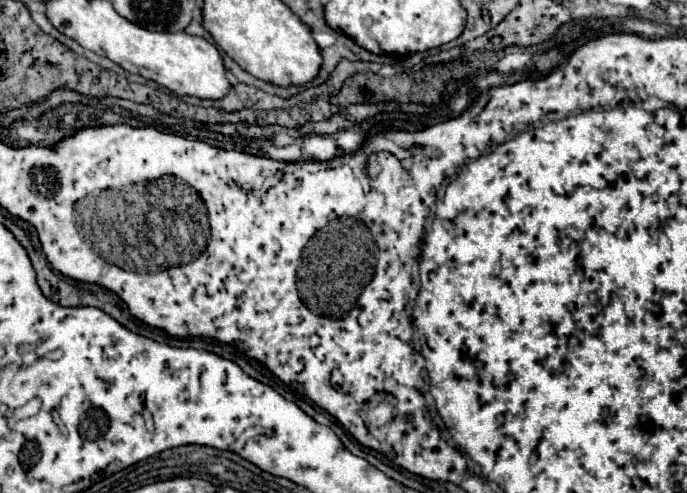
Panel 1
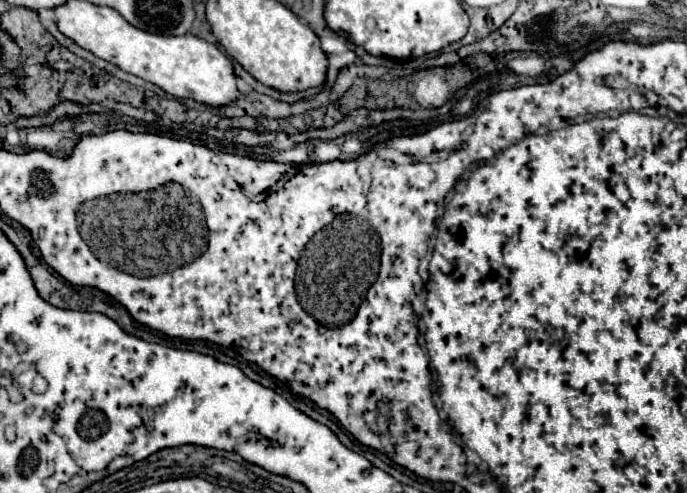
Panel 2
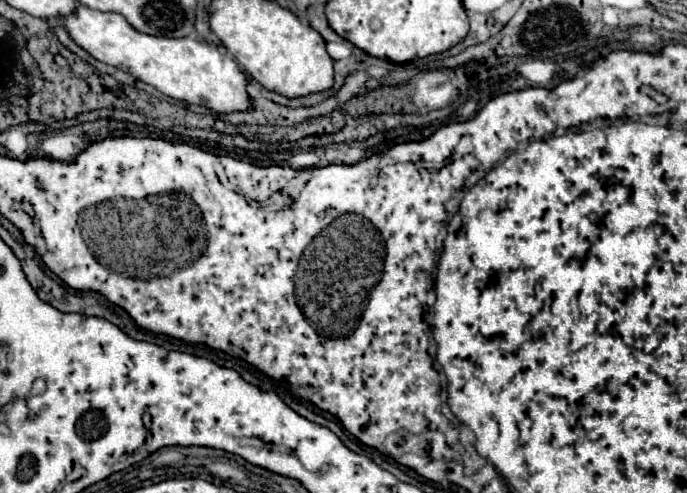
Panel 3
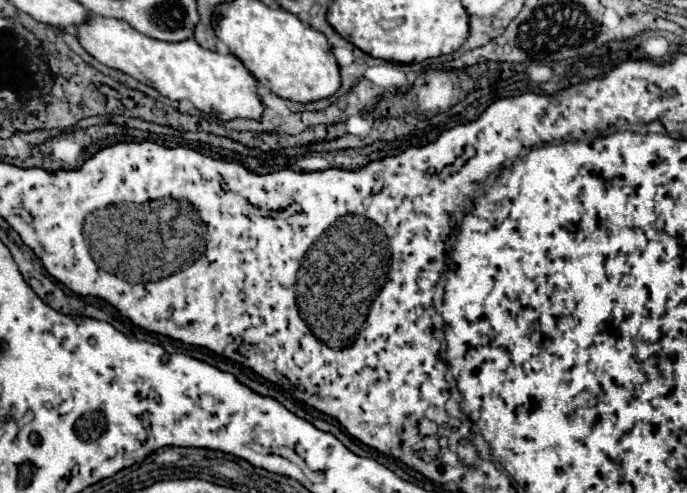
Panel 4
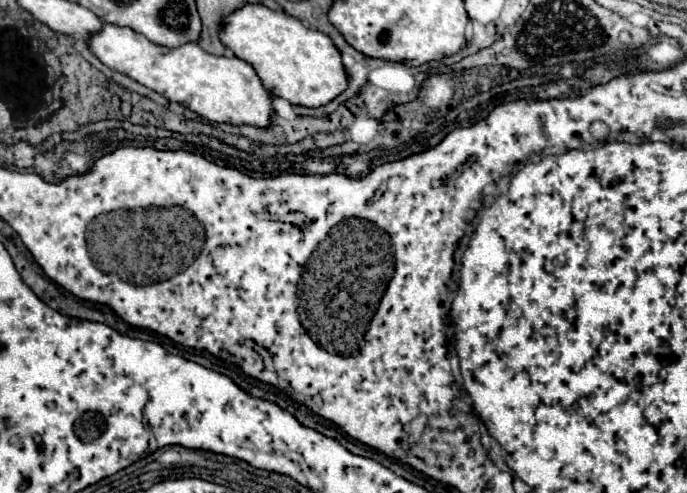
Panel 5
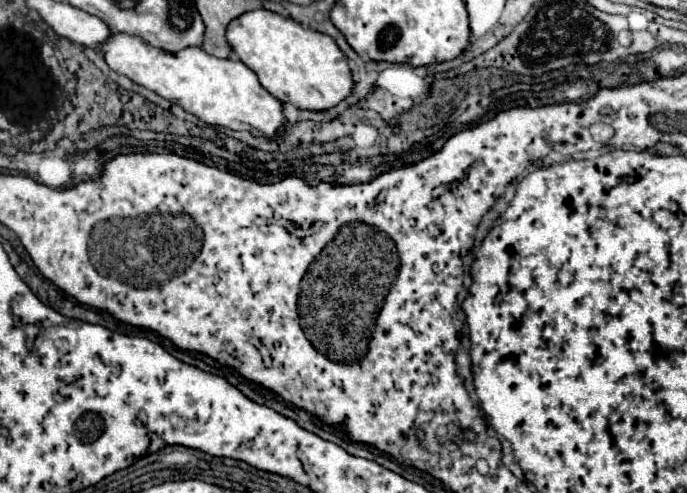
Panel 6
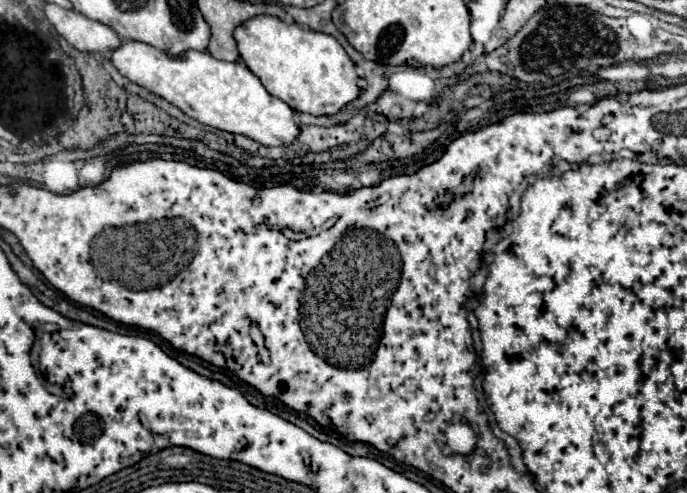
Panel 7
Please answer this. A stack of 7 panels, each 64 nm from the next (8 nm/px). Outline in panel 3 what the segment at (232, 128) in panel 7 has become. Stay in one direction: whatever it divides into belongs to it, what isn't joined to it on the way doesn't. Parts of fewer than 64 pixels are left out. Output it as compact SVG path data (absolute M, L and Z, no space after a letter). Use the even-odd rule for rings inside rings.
M88 6L76 8L76 16L68 16L64 26L70 38L82 46L96 60L110 64L134 78L154 86L162 94L204 106L218 114L252 110L252 100L246 92L248 78L230 54L220 54L214 46L200 42L192 36L186 38L158 38L134 30L124 16L96 12Z

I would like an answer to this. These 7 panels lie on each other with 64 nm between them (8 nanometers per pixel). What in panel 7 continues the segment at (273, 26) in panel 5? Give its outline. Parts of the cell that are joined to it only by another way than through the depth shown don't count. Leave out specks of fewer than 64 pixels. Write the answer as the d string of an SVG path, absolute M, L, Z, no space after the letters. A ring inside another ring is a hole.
M256 16L234 32L242 62L260 78L264 88L284 100L296 112L330 116L358 100L360 86L354 62L334 36L320 34L298 24L286 24L274 16Z

